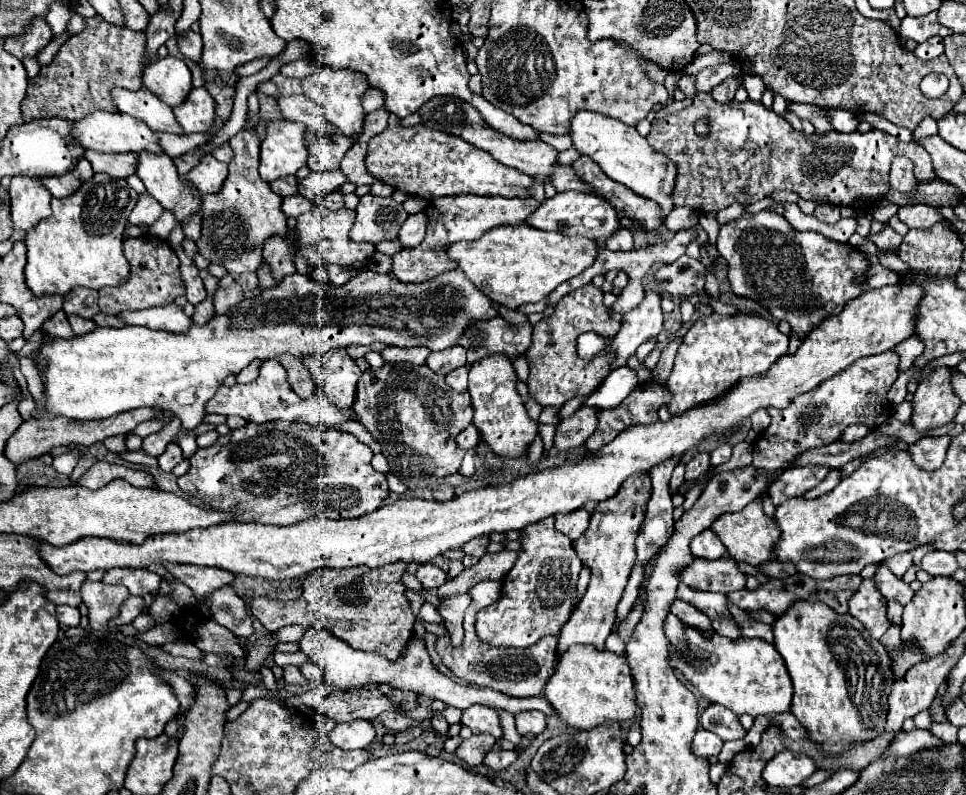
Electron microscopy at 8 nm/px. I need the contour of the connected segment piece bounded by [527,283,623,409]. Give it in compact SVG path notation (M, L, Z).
M585 285L569 295L565 295L551 317L539 321L533 327L533 345L527 351L529 363L529 395L543 407L561 407L565 401L573 397L591 395L607 375L611 373L610 365L615 358L611 350L596 355L593 361L581 361L577 357L577 337L587 331L601 333L603 337L611 337L621 327L621 315L613 313L603 305L603 293L595 285Z

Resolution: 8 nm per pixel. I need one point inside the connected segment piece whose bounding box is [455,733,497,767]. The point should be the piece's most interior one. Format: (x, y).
(472, 751)

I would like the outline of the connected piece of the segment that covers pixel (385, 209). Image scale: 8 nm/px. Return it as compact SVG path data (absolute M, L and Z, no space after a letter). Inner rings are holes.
M363 195L359 199L357 217L351 227L349 239L371 245L377 245L381 241L393 241L397 239L405 219L407 211L391 197Z

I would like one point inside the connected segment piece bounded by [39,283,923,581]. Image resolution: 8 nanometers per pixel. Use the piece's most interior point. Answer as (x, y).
(414, 530)

